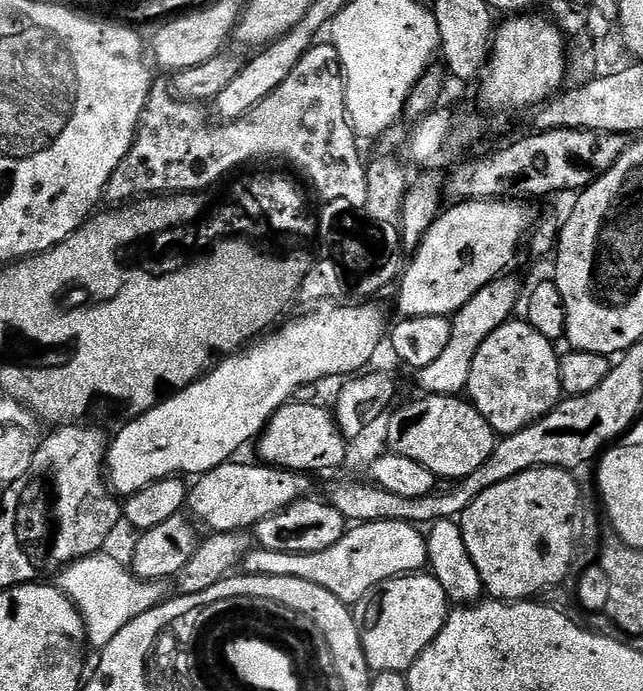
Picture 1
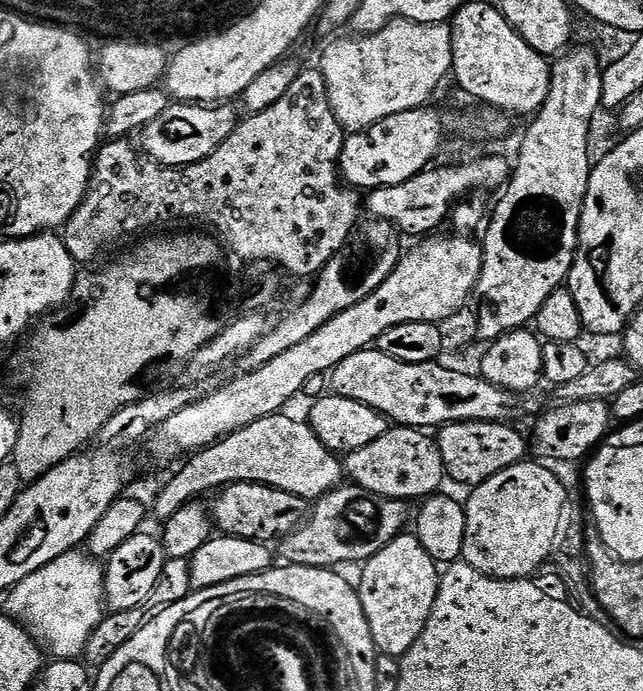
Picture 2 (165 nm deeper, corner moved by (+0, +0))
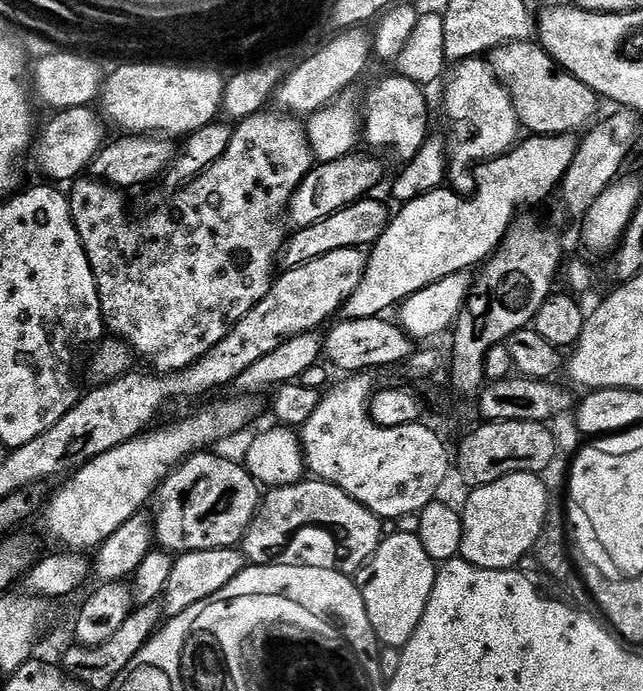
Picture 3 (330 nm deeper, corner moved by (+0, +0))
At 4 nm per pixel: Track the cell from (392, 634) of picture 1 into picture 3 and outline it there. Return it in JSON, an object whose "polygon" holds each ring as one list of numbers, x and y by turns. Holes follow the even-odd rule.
{"polygon":[[415,531,385,535,371,560,355,573,362,602,366,602,366,614,370,614,370,626,385,648,403,648,422,622,426,602,434,590,438,564,433,561]]}

